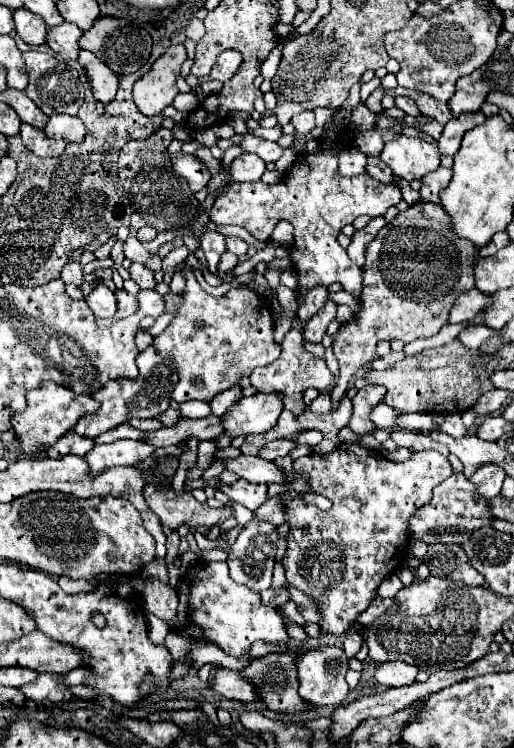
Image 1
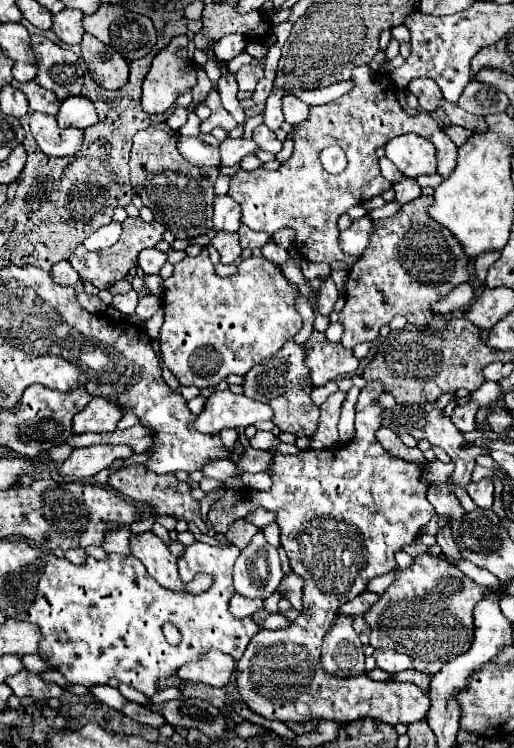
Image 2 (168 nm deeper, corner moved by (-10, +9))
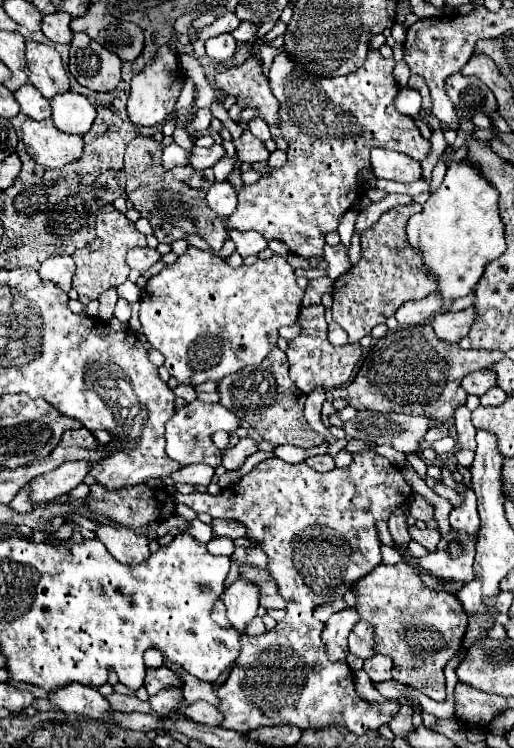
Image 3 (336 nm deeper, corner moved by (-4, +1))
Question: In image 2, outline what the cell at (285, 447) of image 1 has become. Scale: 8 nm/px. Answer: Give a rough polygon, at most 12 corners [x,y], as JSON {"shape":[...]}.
{"shape":[[256,432],[252,448],[272,450],[280,438],[272,432]]}

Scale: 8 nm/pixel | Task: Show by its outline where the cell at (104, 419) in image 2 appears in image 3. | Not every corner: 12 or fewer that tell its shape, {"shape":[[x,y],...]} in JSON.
{"shape":[[68,430],[60,446],[78,446],[92,450],[98,442],[90,430]]}

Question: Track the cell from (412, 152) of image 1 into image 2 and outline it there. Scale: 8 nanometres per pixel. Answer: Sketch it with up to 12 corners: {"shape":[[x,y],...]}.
{"shape":[[418,134],[386,142],[406,176],[434,174],[436,148]]}

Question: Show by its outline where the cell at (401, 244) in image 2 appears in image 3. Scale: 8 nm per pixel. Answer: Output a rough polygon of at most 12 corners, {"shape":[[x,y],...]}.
{"shape":[[408,204],[362,234],[334,282],[334,322],[358,342],[436,292],[406,242]]}

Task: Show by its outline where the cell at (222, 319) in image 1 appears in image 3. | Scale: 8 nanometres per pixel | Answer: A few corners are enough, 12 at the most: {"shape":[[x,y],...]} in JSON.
{"shape":[[188,246],[140,294],[180,384],[258,366],[302,306],[284,256]]}

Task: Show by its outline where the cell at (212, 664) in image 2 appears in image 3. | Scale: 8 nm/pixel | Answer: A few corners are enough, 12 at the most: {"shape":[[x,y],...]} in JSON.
{"shape":[[146,668],[144,688],[150,696],[182,678],[170,668]]}

